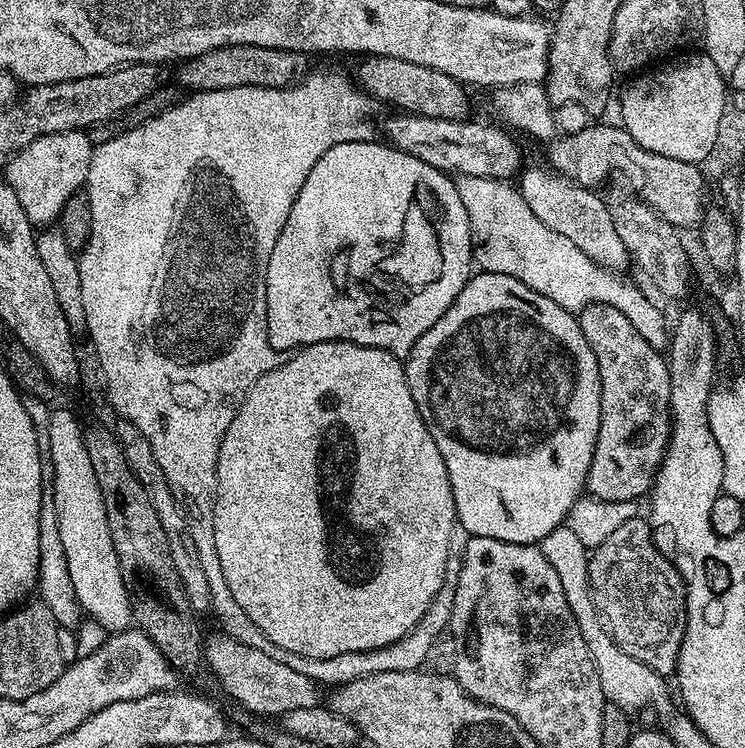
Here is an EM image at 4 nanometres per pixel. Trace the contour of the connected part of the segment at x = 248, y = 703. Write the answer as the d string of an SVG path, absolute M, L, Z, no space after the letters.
M219 634L203 641L202 660L210 671L216 675L220 688L232 700L237 700L246 711L260 718L282 718L290 710L317 707L315 680L306 678L306 674L298 674L298 670L290 670L283 662L277 662L262 654L262 650L254 650L254 646L246 646L246 642L238 642L233 636Z

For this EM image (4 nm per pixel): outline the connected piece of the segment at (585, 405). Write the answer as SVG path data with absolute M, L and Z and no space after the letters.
M477 271L469 275L466 286L462 286L458 298L454 298L452 305L444 310L442 318L438 318L438 322L434 322L434 326L430 326L430 330L426 330L418 342L414 342L406 357L404 373L410 394L414 394L414 402L422 418L428 421L428 429L432 431L438 446L438 454L442 454L442 462L446 462L446 474L450 474L450 486L454 490L456 518L469 536L498 538L511 544L536 546L542 538L546 538L546 534L550 534L550 530L561 527L567 521L570 506L574 506L574 502L580 499L588 483L590 458L594 452L600 421L598 362L575 315L566 314L558 302L550 302L550 298L545 296L540 297L534 290L530 290L530 286L518 282L518 278Z

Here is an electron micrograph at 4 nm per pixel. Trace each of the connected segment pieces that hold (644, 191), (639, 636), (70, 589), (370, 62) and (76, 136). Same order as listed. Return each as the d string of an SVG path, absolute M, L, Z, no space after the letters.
M592 124L589 128L580 128L577 132L570 133L569 136L562 137L563 135L561 135L559 138L553 139L547 145L547 148L549 147L549 162L547 161L547 163L550 165L551 171L581 188L593 190L599 189L599 184L607 176L612 176L617 172L636 191L633 193L641 202L649 204L663 220L670 222L677 230L685 230L684 228L690 227L691 224L699 225L702 213L706 208L706 203L704 204L706 181L701 169L690 162L678 162L678 158L666 158L662 154L654 154L650 150L638 146L638 142L634 142L634 138L630 138L630 134L624 127L613 124Z
M637 514L625 522L602 542L602 546L591 549L588 558L588 577L594 606L598 610L604 627L614 638L614 642L630 658L638 658L642 666L650 666L658 675L668 678L675 673L678 654L684 637L684 579L680 571L658 550L652 541L652 526L643 515Z
M44 440L44 448L38 448L38 462L42 465L42 506L40 507L40 565L38 566L38 600L54 614L54 622L61 628L77 629L82 621L82 609L78 594L74 594L74 582L70 579L70 566L66 566L66 549L62 547L62 537L58 534L58 518L54 506L54 457L50 451L50 440Z
M370 56L362 62L359 83L367 95L390 102L405 113L438 118L440 121L462 121L470 116L469 91L460 80L433 67L418 66L404 59Z
M87 131L59 132L38 137L3 165L3 179L18 194L18 202L22 202L33 225L51 225L48 223L59 217L70 197L87 185L93 147Z

